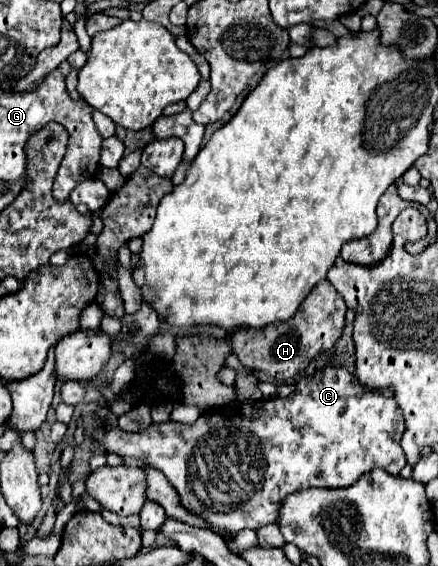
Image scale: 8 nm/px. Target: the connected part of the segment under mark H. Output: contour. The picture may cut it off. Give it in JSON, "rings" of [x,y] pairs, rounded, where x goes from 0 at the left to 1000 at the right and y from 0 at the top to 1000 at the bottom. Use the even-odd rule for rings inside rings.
{"rings":[[[747,493],[724,500],[696,532],[683,539],[678,553],[642,571],[614,571],[600,581],[541,581],[527,595],[532,620],[555,641],[555,648],[619,663],[628,673],[669,673],[678,670],[696,648],[737,620],[751,620],[783,588],[788,574],[788,532]]]}

